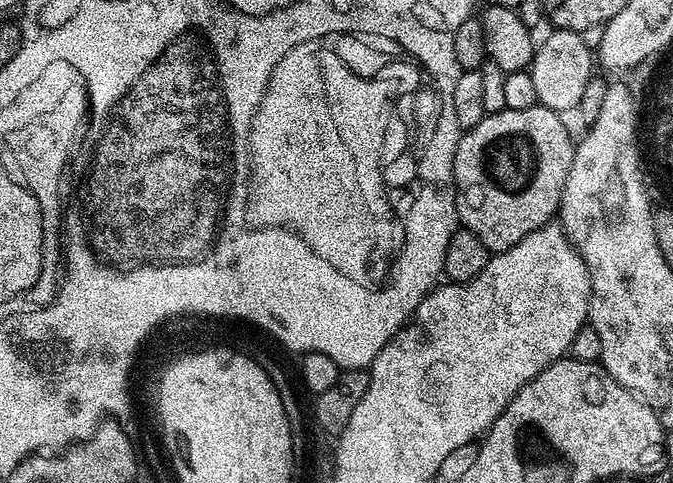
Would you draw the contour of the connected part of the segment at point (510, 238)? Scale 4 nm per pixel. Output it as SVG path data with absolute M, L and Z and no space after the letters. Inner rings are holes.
M537 106L530 110L504 108L501 112L484 115L478 126L461 135L454 154L456 213L460 215L460 224L478 234L489 253L495 254L522 242L526 234L538 230L543 224L553 223L560 210L573 151L574 137L568 133L568 124L559 112Z

